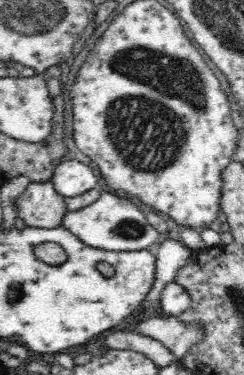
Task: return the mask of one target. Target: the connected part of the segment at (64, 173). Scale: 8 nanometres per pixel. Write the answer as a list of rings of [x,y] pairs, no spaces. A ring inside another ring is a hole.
[[[77,160],[62,161],[57,165],[50,179],[54,190],[65,197],[80,196],[97,186],[97,176],[93,168]]]

